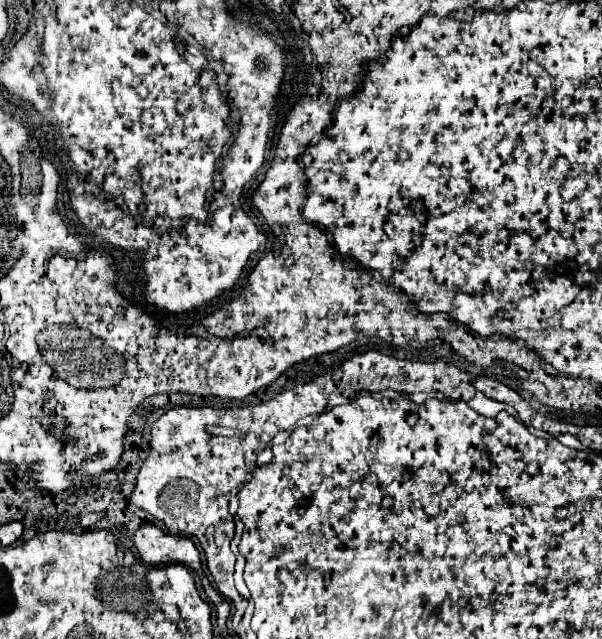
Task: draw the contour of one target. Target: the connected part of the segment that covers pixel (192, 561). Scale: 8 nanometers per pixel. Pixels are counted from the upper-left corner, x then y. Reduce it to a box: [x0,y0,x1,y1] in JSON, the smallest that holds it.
[130,524,200,570]

